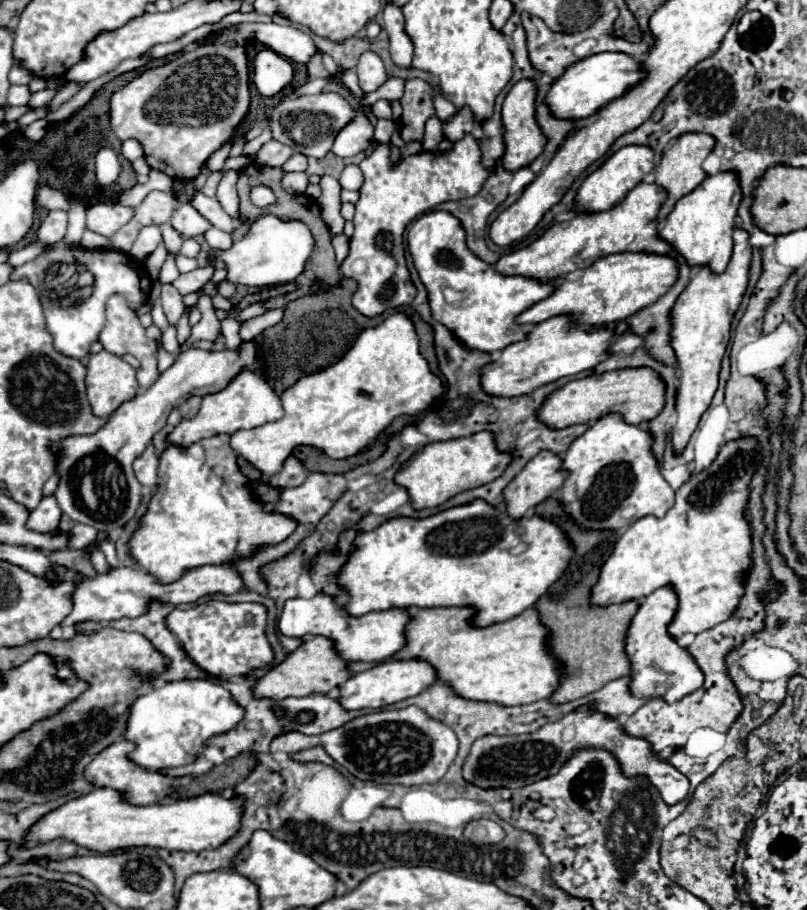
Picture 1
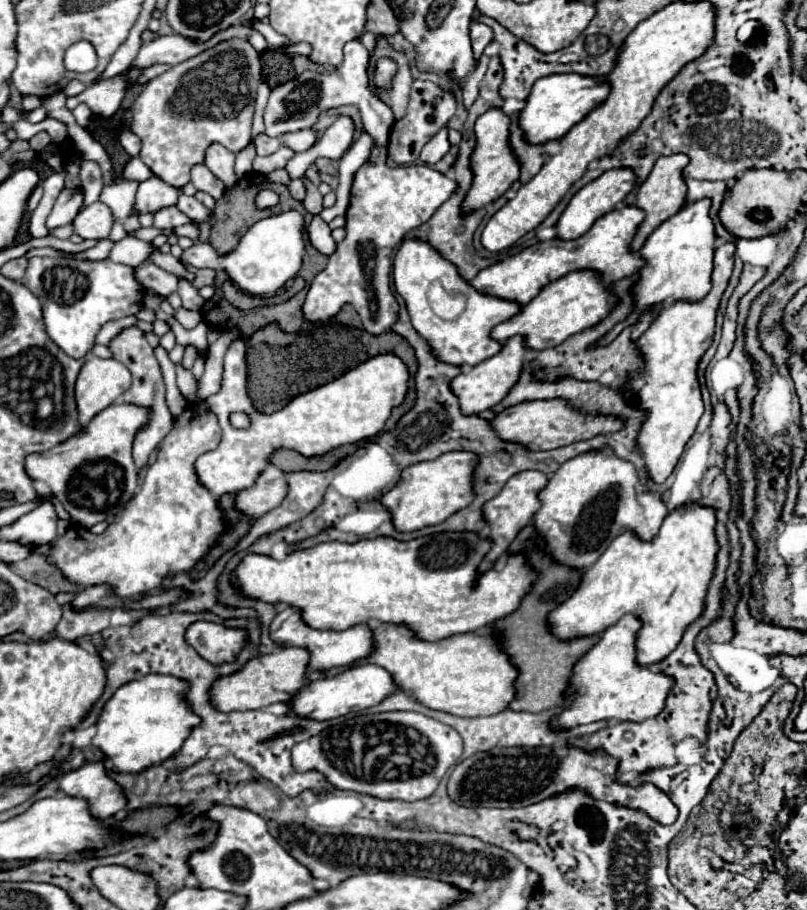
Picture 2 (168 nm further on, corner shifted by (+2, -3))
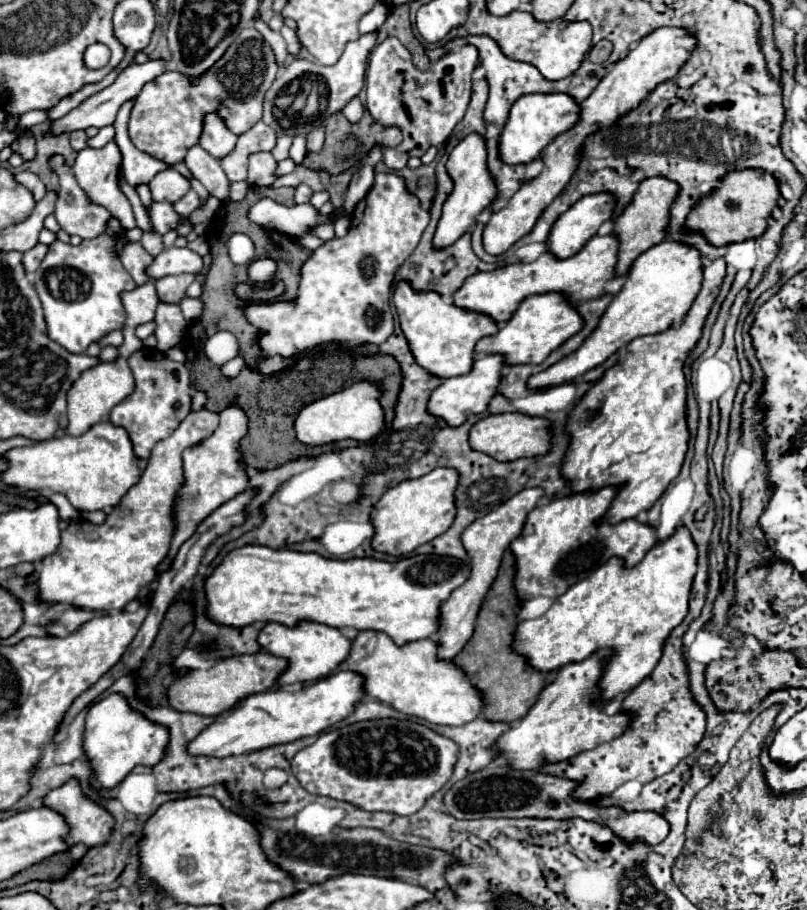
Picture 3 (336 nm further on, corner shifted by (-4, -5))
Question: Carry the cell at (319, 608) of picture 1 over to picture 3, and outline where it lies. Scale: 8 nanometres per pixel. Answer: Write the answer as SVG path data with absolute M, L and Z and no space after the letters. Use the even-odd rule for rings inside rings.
M300 621L294 627L286 627L280 623L266 623L258 635L258 643L264 651L288 661L286 671L282 671L280 677L276 679L276 687L280 689L292 683L316 681L320 677L330 675L338 665L342 665L344 657L348 657L348 645L352 645L352 639L346 639L334 627L314 621Z

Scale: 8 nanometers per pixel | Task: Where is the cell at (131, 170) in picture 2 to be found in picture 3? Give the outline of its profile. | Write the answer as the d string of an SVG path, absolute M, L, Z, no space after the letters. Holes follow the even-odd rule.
M134 99L126 101L120 111L118 111L118 117L114 121L114 127L116 127L116 143L120 145L120 151L124 153L124 177L126 181L136 187L138 183L148 183L158 171L164 171L168 167L178 167L180 173L184 173L188 179L192 177L188 173L188 167L184 163L176 163L176 165L168 165L140 149L136 149L136 145L130 141L128 137L128 117L130 117L130 111L132 111L132 103Z

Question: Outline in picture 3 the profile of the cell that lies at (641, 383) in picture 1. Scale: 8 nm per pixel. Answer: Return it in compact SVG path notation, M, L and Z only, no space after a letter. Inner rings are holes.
M502 413L502 415L488 415L476 421L468 433L470 449L490 455L496 461L514 461L520 457L536 457L548 453L550 433L548 421L542 417L524 417L522 413Z

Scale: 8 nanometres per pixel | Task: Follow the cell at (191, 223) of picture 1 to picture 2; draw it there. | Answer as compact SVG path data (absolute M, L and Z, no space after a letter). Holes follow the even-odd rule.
M166 207L154 215L154 227L160 227L160 229L172 229L186 223L192 223L192 221L182 211L178 211L178 207Z

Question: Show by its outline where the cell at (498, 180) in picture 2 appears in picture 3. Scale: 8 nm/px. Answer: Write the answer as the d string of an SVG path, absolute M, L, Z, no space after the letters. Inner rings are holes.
M468 135L452 149L452 153L446 161L446 171L448 171L454 187L442 205L442 215L440 215L436 233L432 237L434 249L450 247L462 233L466 233L470 229L476 215L480 211L484 211L496 199L496 183L488 175L486 145L484 145L484 141L480 141L480 135Z

